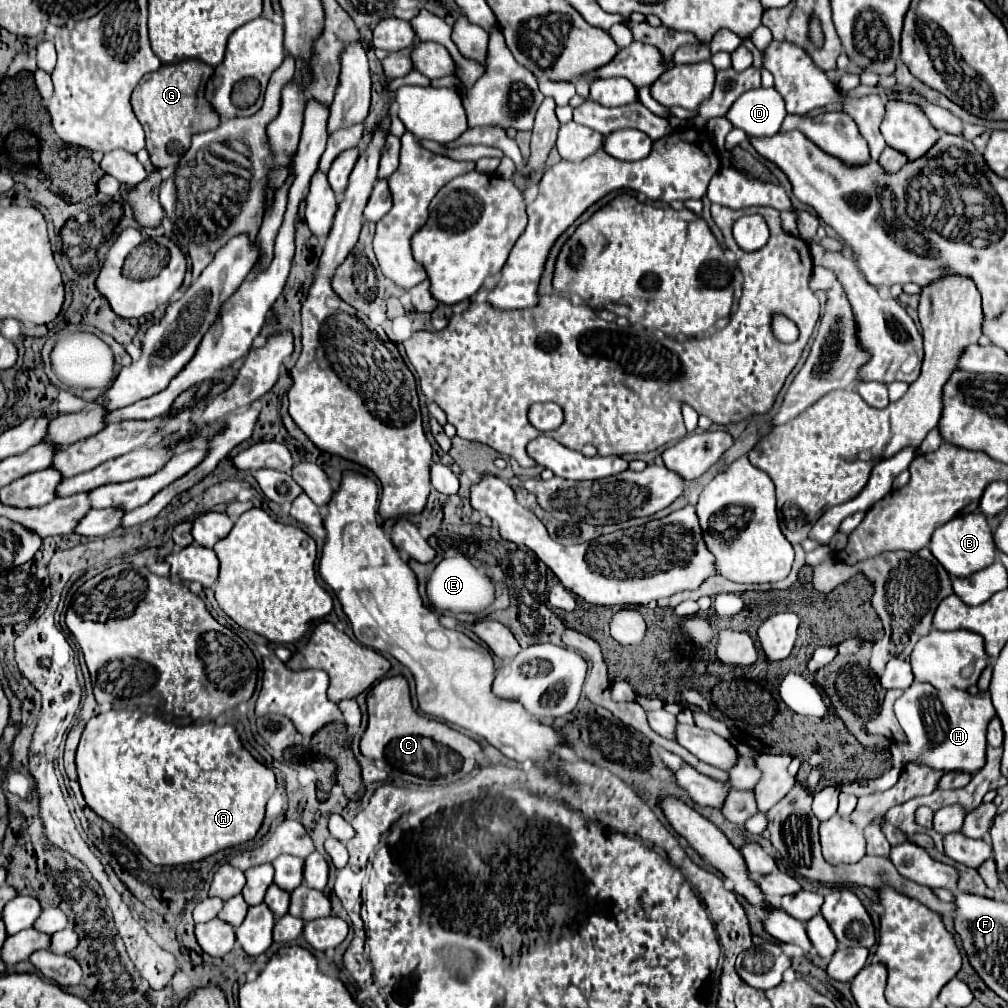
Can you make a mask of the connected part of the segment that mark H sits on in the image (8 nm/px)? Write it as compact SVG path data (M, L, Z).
M913 680L895 702L895 716L905 732L905 742L891 748L895 768L901 770L909 762L917 762L935 772L965 772L973 776L985 766L985 730L995 716L989 690L977 694L969 694L967 690L937 690L929 682Z

